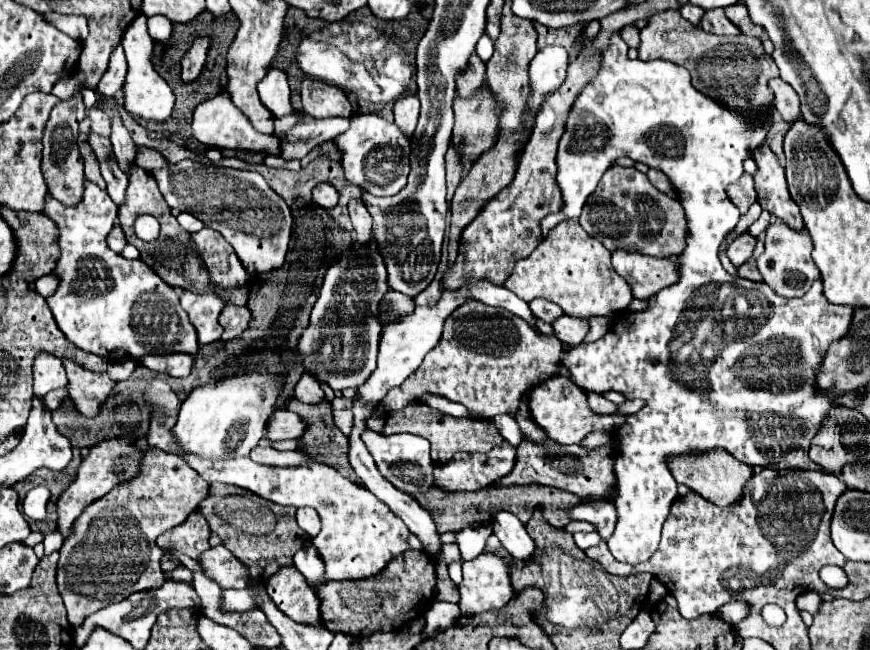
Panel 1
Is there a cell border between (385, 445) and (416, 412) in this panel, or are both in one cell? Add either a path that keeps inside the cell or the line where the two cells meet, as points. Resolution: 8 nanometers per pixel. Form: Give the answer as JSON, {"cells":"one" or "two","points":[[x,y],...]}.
{"cells":"two","points":[[381,433],[387,435],[408,433],[421,436],[422,438],[426,438],[426,440],[429,440],[431,444],[430,454],[432,460],[437,465]]}

